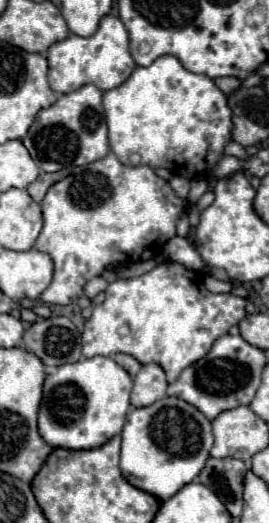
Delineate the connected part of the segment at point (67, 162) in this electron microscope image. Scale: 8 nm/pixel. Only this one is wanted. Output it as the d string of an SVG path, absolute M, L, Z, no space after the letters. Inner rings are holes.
M83 85L81 89L61 95L51 107L41 109L33 121L23 145L27 147L31 159L43 171L59 171L63 167L87 165L109 153L105 111L101 105L103 91L95 85Z

